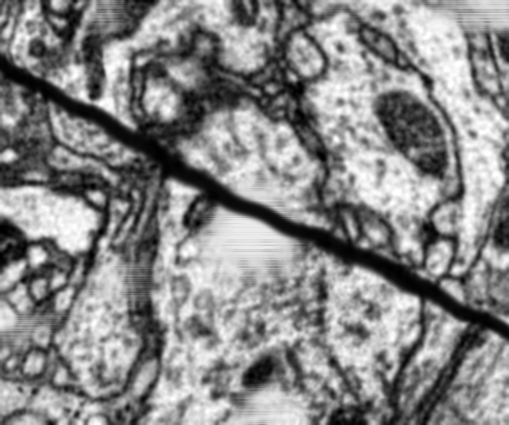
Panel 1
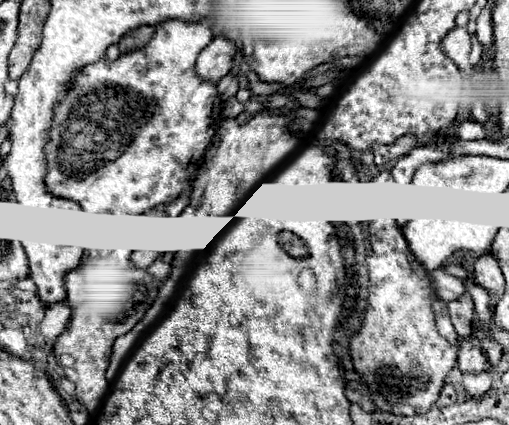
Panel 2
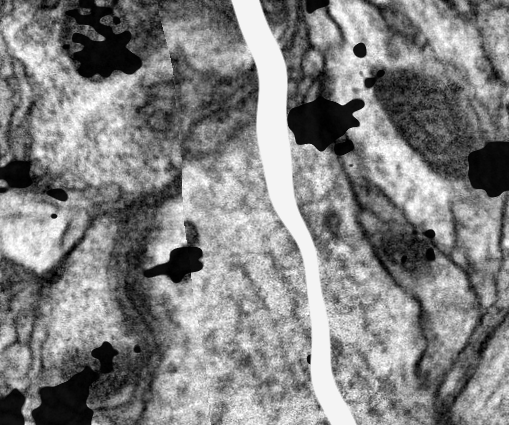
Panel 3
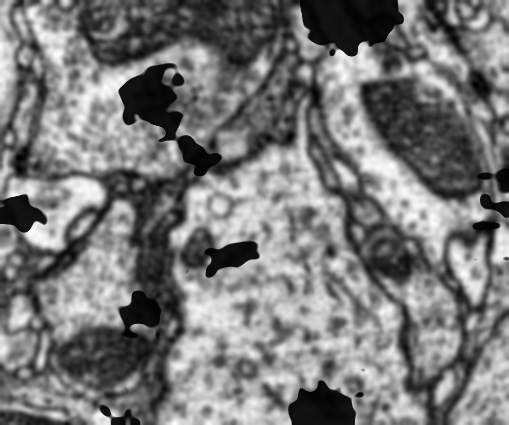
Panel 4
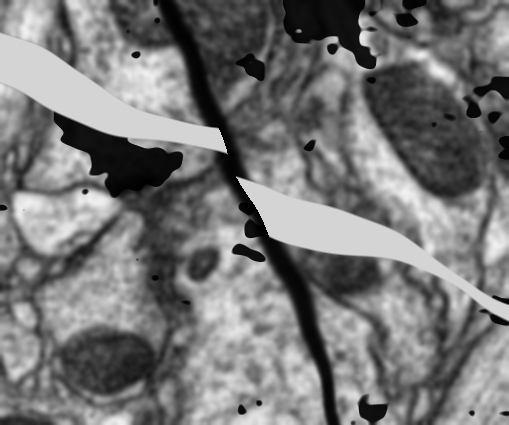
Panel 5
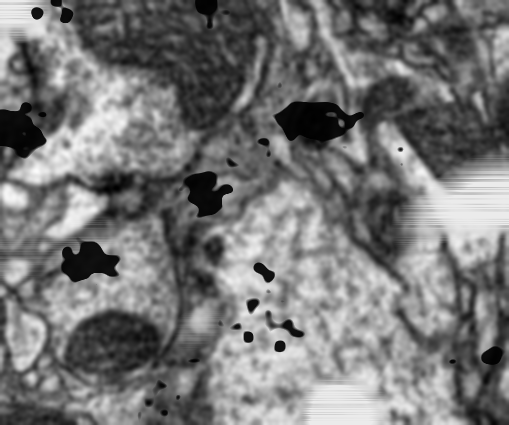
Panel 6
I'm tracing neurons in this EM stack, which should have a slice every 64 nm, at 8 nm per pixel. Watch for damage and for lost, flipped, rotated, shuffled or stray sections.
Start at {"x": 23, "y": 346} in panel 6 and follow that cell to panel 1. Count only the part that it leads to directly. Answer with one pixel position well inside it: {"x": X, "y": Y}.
{"x": 42, "y": 336}

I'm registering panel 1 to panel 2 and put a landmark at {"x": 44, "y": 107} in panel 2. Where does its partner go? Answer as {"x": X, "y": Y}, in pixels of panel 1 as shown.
{"x": 467, "y": 117}

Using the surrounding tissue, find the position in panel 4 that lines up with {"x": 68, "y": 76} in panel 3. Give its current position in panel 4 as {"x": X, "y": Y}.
{"x": 84, "y": 59}

